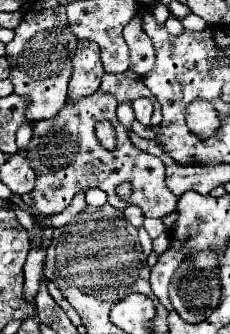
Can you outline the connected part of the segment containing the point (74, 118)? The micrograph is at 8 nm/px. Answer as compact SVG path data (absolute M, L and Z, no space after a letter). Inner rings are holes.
M96 91L90 97L82 97L74 105L64 105L56 117L36 121L34 125L34 135L26 151L30 165L36 171L36 187L30 193L34 203L30 205L30 209L36 215L34 225L38 225L42 233L46 233L46 241L42 241L42 249L34 249L34 241L30 241L30 251L24 265L24 299L28 305L36 305L34 297L38 295L40 283L44 279L46 249L52 237L52 227L44 225L42 221L62 213L70 205L76 191L98 187L108 193L112 207L122 211L126 205L136 203L144 211L144 217L166 217L176 209L178 199L174 197L174 193L170 193L170 189L166 189L162 161L154 155L142 153L130 143L126 129L116 119L116 105L118 103L112 95ZM104 119L108 119L116 131L116 149L112 151L104 149L96 137L96 123ZM124 181L132 185L132 195L128 199L120 199L116 195L116 187Z

